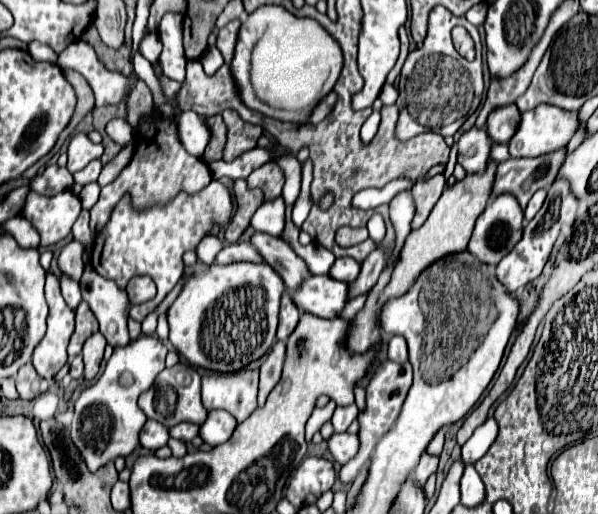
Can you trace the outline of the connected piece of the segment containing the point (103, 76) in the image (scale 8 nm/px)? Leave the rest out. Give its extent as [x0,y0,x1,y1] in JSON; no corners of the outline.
[56,42,136,106]

